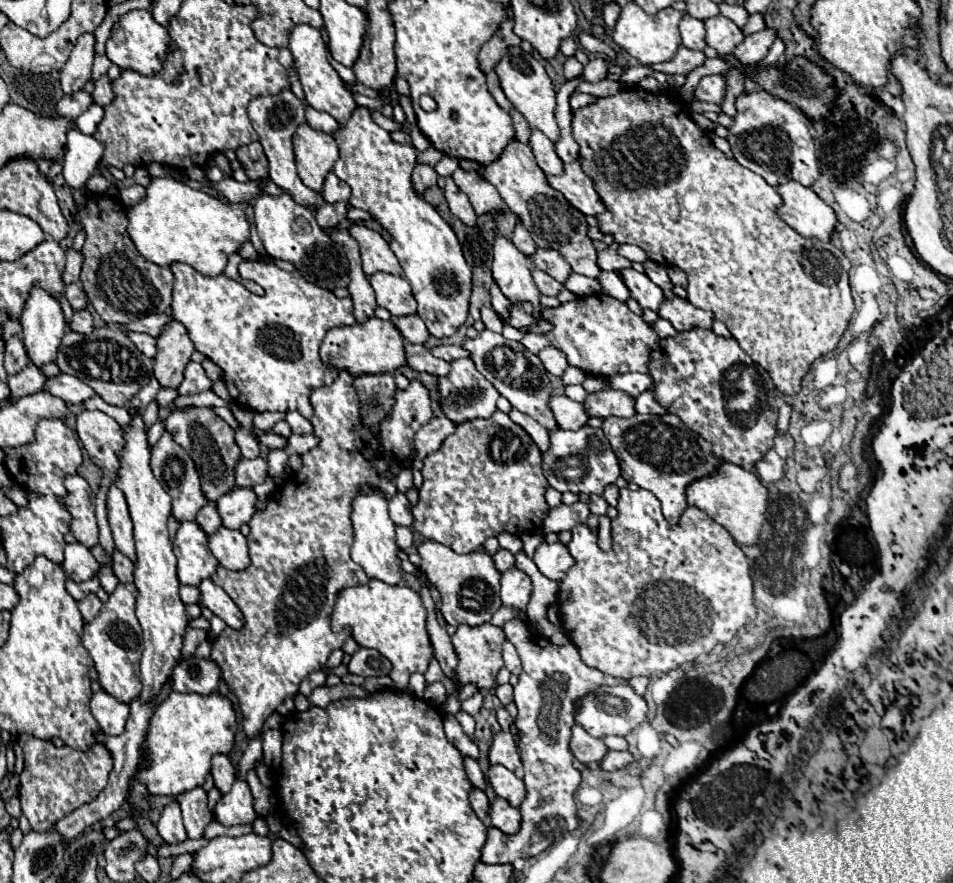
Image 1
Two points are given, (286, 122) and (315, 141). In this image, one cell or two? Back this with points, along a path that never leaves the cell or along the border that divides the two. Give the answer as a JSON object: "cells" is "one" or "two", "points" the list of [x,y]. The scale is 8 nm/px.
{"cells":"two","points":[[307,123],[300,124],[296,132],[294,132],[293,151],[298,176],[302,179],[302,182],[310,190],[321,193]]}

